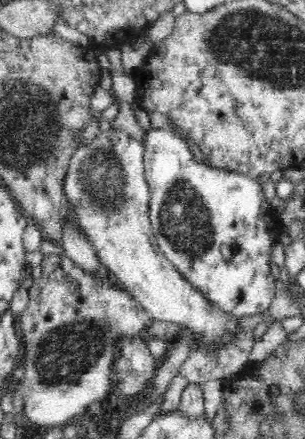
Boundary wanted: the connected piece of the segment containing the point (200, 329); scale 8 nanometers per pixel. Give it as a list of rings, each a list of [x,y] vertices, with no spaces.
[[[110,129],[101,132],[93,143],[83,145],[83,148],[79,148],[79,153],[75,151],[72,155],[65,175],[64,195],[68,195],[69,202],[73,200],[77,204],[75,220],[81,227],[85,227],[83,230],[89,234],[87,238],[95,244],[104,269],[115,274],[116,282],[143,307],[149,318],[178,325],[183,334],[190,336],[192,346],[196,349],[221,351],[231,345],[241,333],[241,319],[237,314],[225,312],[211,304],[176,271],[156,247],[148,212],[150,193],[144,176],[143,149],[141,142],[131,138],[123,130]]]

